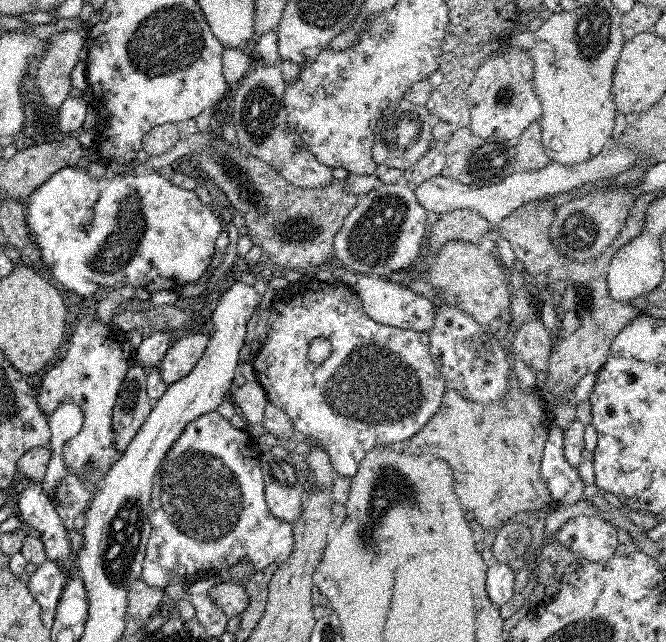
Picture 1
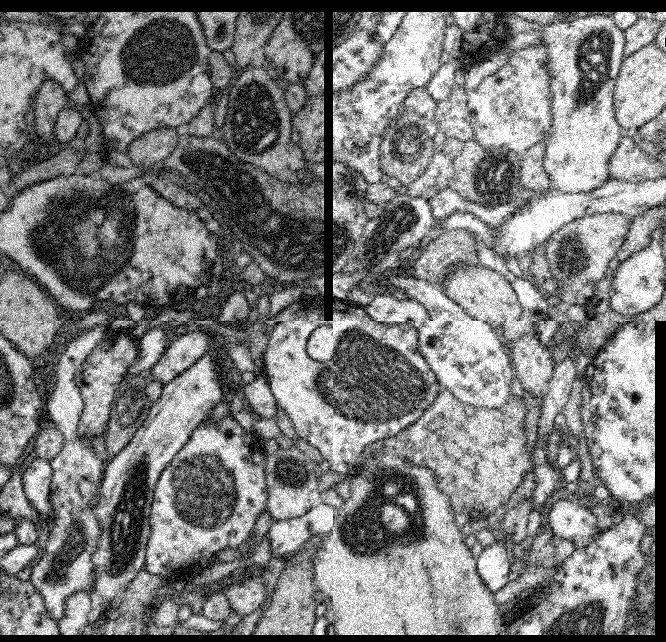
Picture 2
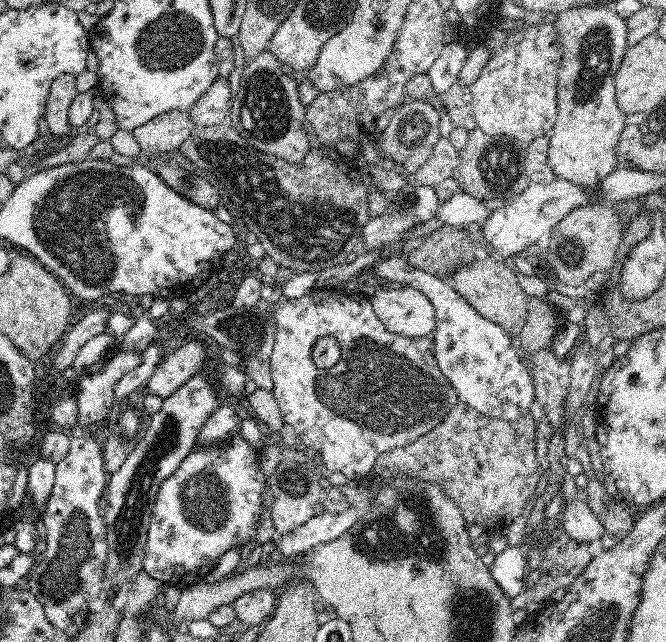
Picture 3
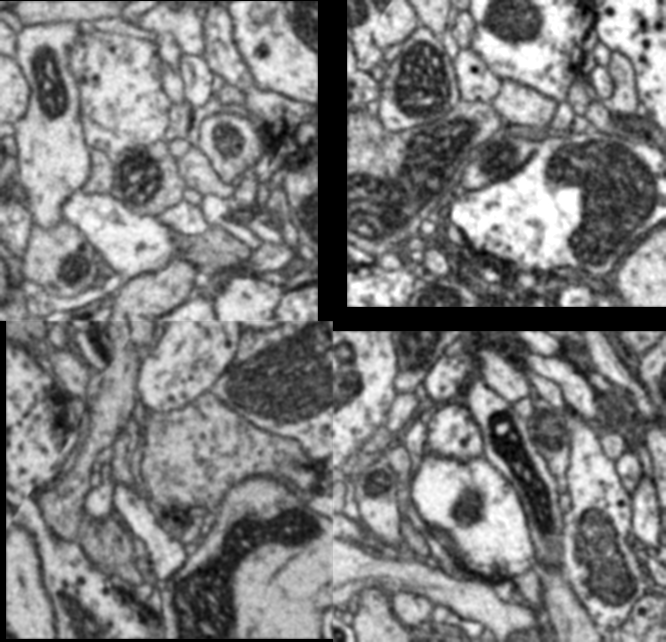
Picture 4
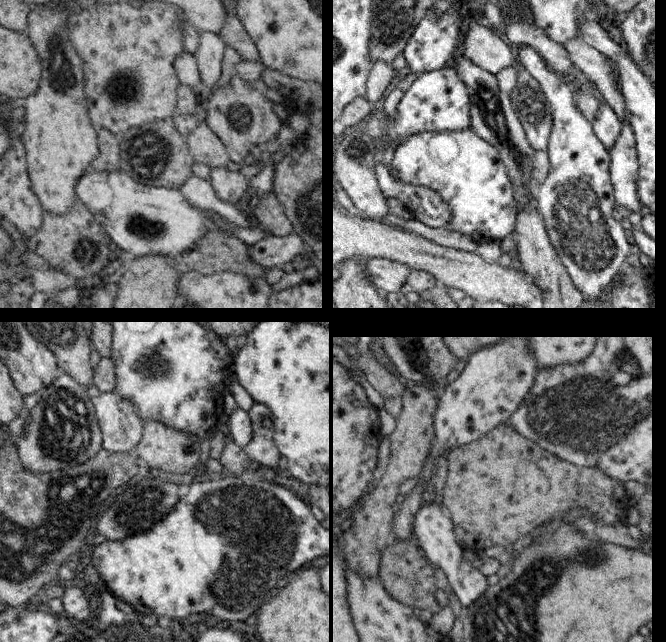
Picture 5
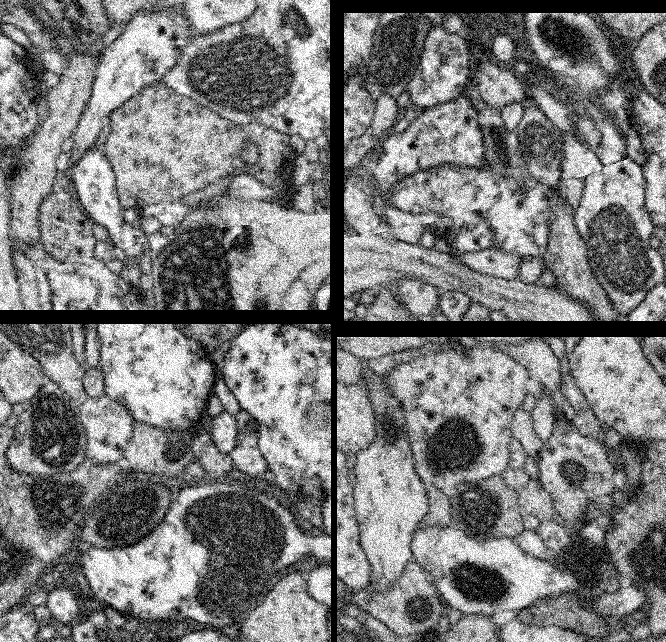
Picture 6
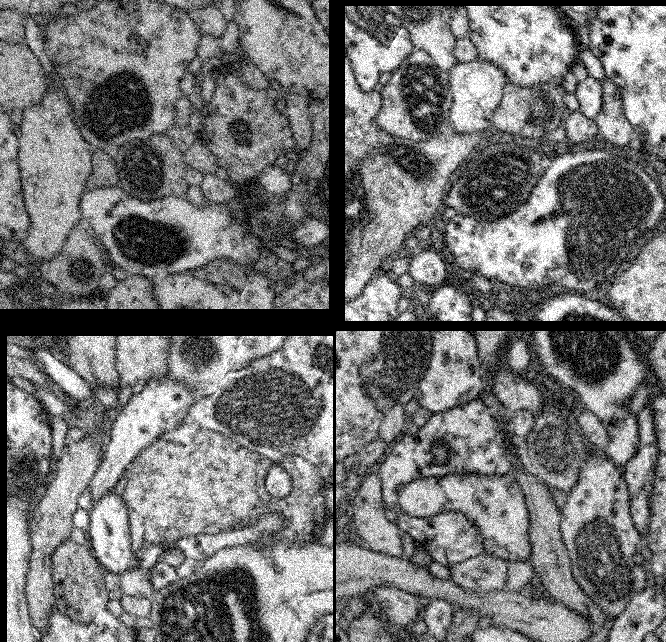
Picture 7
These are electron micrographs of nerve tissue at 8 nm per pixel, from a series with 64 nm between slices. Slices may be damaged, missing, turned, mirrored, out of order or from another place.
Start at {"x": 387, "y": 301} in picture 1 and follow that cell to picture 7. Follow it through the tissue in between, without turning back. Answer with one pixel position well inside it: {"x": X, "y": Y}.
{"x": 214, "y": 350}

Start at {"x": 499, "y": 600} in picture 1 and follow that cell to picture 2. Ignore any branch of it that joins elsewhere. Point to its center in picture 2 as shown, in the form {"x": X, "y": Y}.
{"x": 491, "y": 566}

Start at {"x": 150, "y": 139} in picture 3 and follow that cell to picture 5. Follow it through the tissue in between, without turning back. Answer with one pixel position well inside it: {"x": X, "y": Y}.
{"x": 164, "y": 448}

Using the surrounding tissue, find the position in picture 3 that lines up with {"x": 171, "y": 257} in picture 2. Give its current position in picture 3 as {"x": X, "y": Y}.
{"x": 180, "y": 246}

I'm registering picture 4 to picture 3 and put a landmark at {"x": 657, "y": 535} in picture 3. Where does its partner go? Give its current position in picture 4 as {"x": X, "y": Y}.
{"x": 21, "y": 521}

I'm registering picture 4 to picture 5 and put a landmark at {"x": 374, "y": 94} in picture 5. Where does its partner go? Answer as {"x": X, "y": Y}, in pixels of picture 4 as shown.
{"x": 393, "y": 428}

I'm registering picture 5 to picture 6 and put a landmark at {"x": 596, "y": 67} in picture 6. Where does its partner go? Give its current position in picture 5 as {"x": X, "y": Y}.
{"x": 589, "y": 36}

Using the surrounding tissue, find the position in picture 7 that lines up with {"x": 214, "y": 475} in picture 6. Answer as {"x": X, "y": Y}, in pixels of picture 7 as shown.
{"x": 582, "y": 141}

